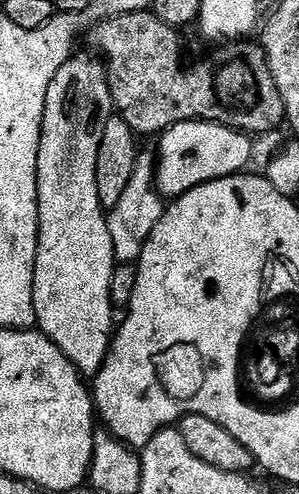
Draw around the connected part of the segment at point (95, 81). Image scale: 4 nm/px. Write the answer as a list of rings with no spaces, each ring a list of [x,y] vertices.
[[[73,55],[60,68],[58,75],[54,75],[54,79],[50,79],[50,91],[46,91],[46,111],[44,112],[44,122],[42,123],[42,139],[38,147],[38,187],[36,188],[36,266],[34,267],[36,325],[39,332],[47,335],[60,348],[62,355],[66,355],[66,359],[70,359],[70,363],[74,363],[74,367],[81,375],[95,375],[102,367],[108,350],[112,348],[114,336],[112,312],[114,312],[114,306],[110,299],[110,279],[114,275],[118,264],[114,255],[114,243],[110,243],[108,219],[98,199],[98,179],[96,178],[96,172],[98,171],[98,147],[102,143],[102,131],[106,131],[106,123],[114,116],[114,106],[112,96],[110,95],[110,87],[108,86],[105,62],[97,59],[95,56],[92,57]]]

